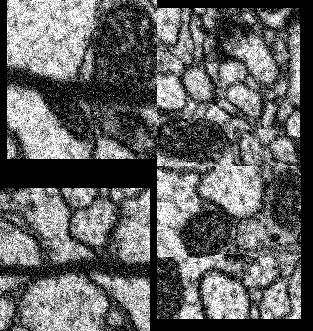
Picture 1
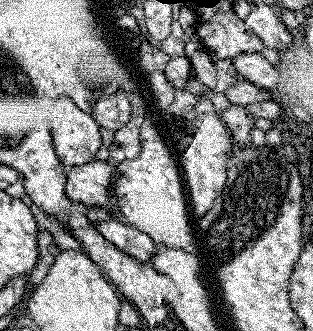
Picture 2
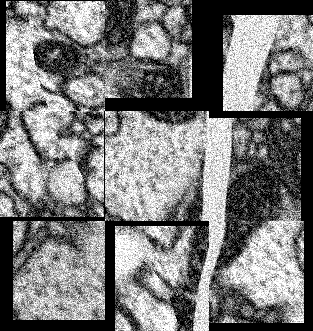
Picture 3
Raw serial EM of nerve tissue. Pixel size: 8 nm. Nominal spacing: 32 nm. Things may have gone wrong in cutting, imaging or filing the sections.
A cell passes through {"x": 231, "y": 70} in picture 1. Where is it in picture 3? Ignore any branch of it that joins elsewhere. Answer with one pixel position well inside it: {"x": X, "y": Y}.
{"x": 285, "y": 62}

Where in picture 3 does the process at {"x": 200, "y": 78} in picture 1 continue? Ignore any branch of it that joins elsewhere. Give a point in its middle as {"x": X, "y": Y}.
{"x": 174, "y": 18}

